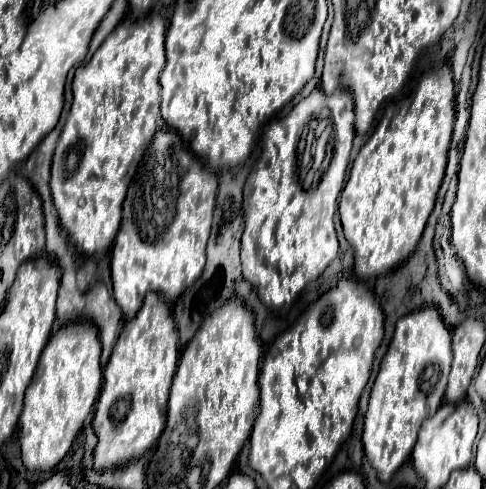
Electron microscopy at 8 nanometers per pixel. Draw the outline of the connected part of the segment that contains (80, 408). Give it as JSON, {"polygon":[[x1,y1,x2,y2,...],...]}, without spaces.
{"polygon":[[73,323,51,335,41,353,37,371,25,391,25,403,19,419,21,459,31,471,51,471,71,449,83,421,93,411,101,391,103,371,99,365,101,341,97,329,89,323]]}

